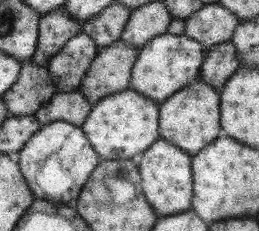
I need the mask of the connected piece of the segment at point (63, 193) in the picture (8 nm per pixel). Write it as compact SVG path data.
M55 121L40 125L39 130L27 139L19 151L18 167L25 183L35 199L42 193L42 200L55 204L69 204L76 200L91 171L100 161L99 155L89 145L81 127L71 123Z

